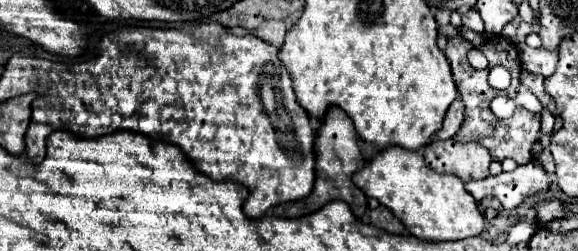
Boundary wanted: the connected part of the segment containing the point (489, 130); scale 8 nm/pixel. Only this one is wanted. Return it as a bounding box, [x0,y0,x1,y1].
[444,35,540,165]

